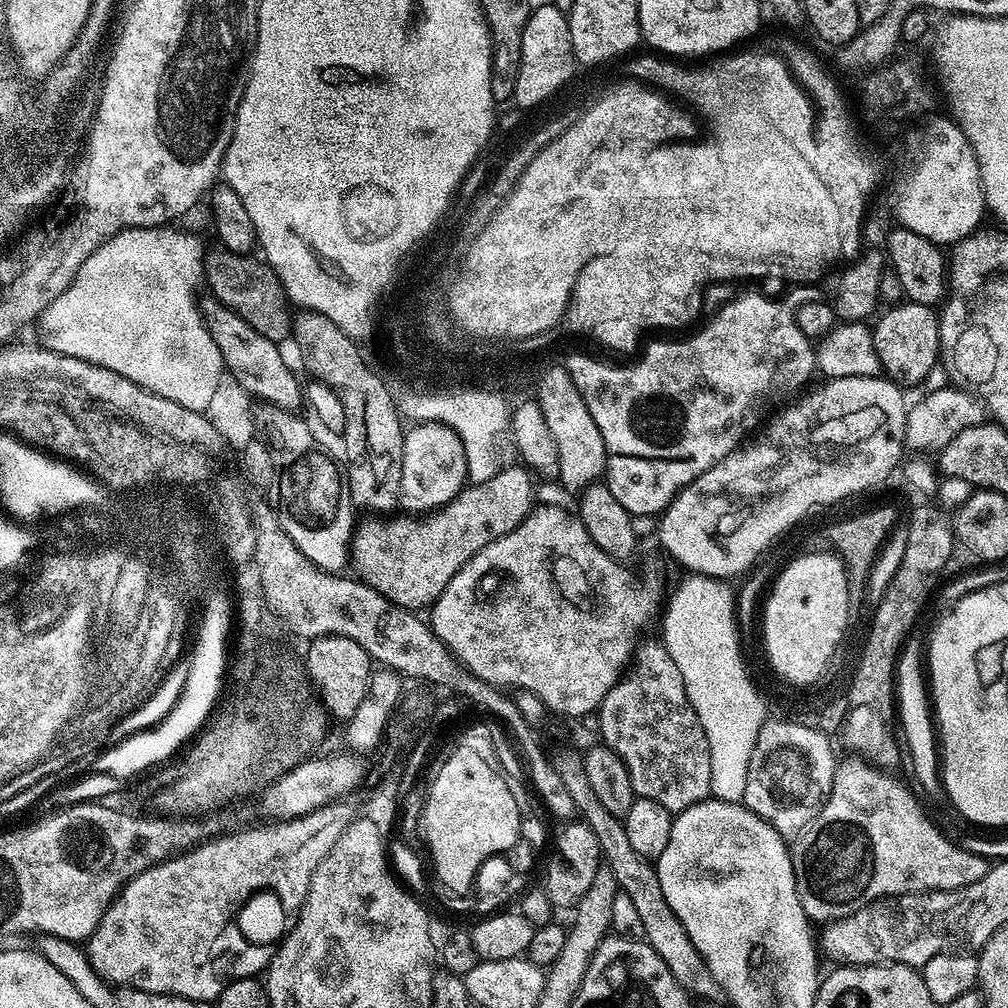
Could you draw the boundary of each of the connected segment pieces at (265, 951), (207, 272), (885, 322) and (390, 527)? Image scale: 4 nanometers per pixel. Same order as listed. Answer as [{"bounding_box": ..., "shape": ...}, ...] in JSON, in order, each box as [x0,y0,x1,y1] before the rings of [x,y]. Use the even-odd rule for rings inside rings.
[{"bounding_box":[86,838,331,1003],"shape":[[[213,838],[201,844],[199,848],[192,849],[191,852],[156,864],[155,867],[148,868],[120,889],[116,899],[113,900],[106,910],[106,914],[100,920],[100,925],[93,930],[92,935],[86,941],[88,961],[92,964],[97,975],[113,986],[142,989],[148,993],[162,993],[165,996],[182,997],[190,1001],[213,1003],[220,996],[220,991],[224,989],[224,985],[232,980],[259,977],[267,969],[270,948],[264,944],[285,935],[284,916],[292,918],[299,913],[306,894],[310,890],[310,878],[314,878],[314,870],[318,870],[322,858],[326,858],[326,854],[330,854],[330,850],[331,848],[324,848],[324,840],[304,840],[304,844],[300,844],[300,840],[296,840],[296,844],[292,844],[292,848],[288,848],[288,844],[284,844],[284,848],[276,848],[276,840],[268,840],[268,844],[264,844],[264,840]]]},{"bounding_box":[202,251,294,342],"shape":[[[215,251],[210,253],[208,261],[205,264],[203,261],[202,264],[202,276],[206,281],[206,288],[212,291],[211,295],[225,308],[238,314],[242,322],[258,330],[262,338],[270,338],[277,342],[289,339],[292,336],[294,308],[274,269],[263,259],[252,254],[239,256],[233,252]]]},{"bounding_box":[872,302,940,385],"shape":[[[901,302],[889,307],[888,312],[872,328],[874,350],[878,350],[878,362],[887,379],[901,385],[920,384],[935,368],[940,355],[940,322],[931,307]]]},{"bounding_box":[350,462,536,609],"shape":[[[513,462],[509,468],[508,465],[501,467],[486,482],[463,487],[448,504],[425,518],[412,519],[400,514],[397,520],[390,520],[378,528],[357,529],[350,541],[350,564],[351,567],[356,567],[355,575],[400,608],[427,609],[436,603],[442,590],[446,590],[450,578],[454,578],[454,574],[458,574],[460,567],[470,562],[478,550],[510,534],[510,530],[514,530],[528,517],[534,507],[532,495],[536,492],[532,479],[534,476],[529,469]]]}]

